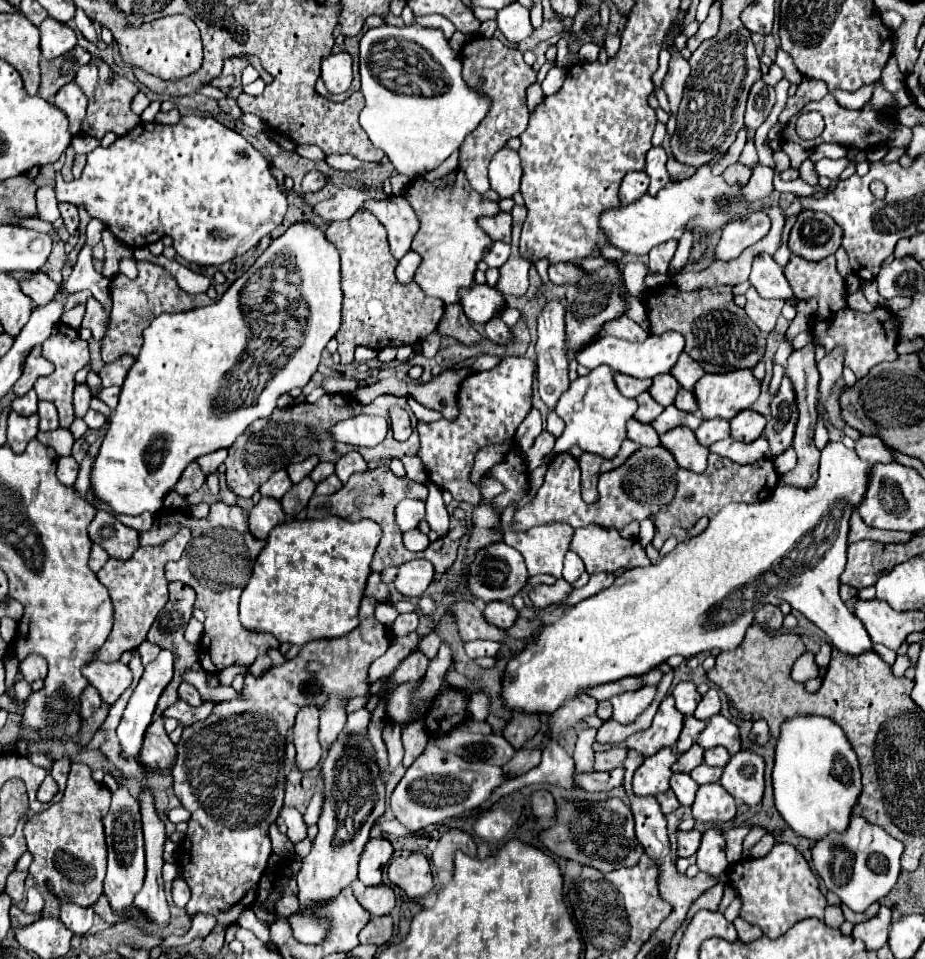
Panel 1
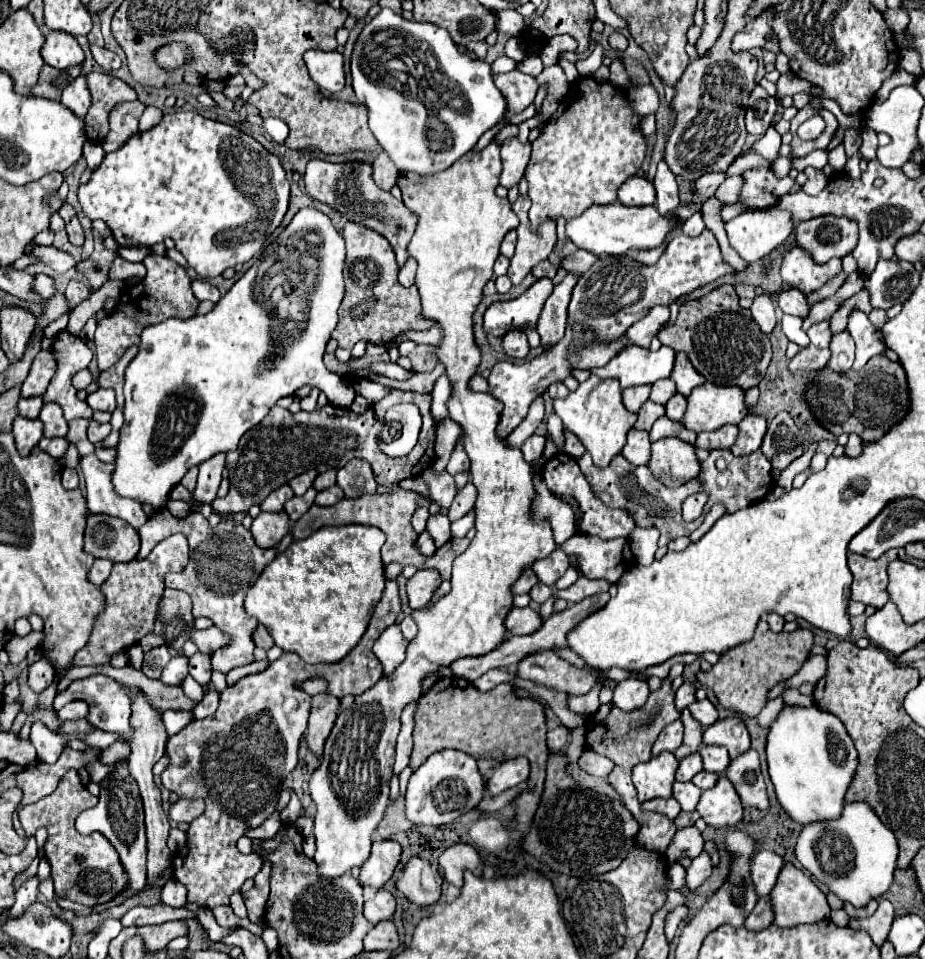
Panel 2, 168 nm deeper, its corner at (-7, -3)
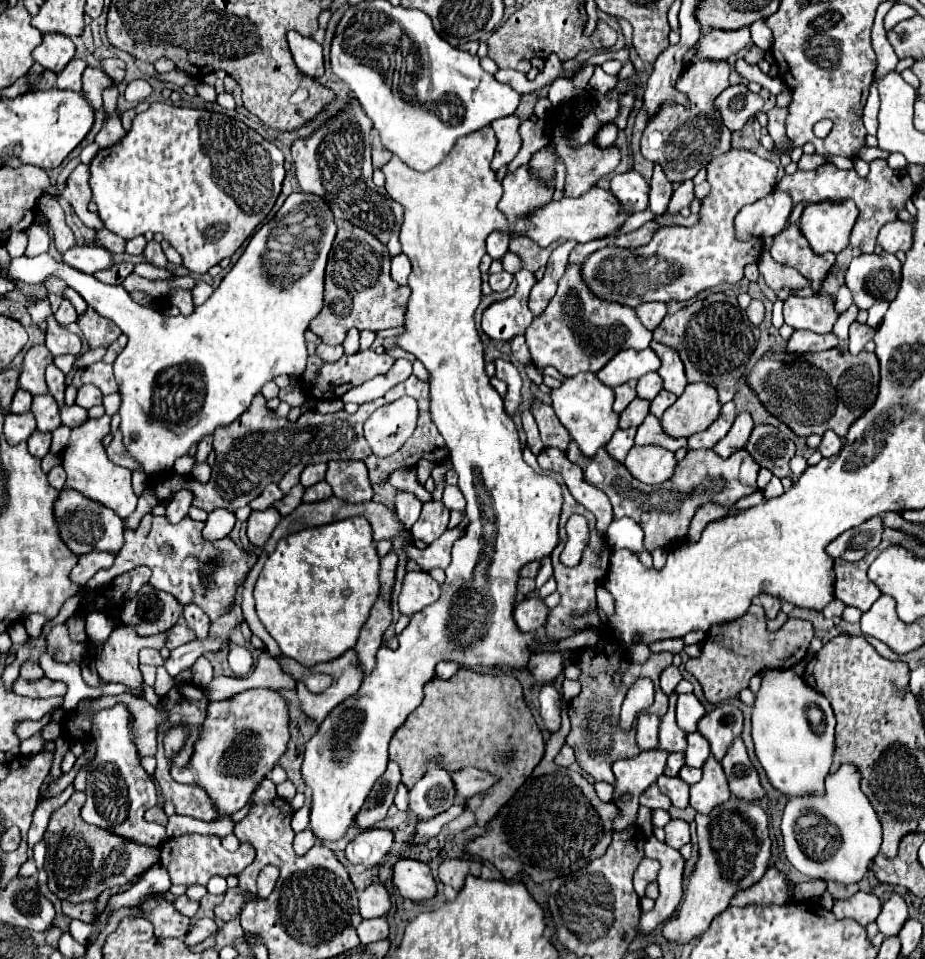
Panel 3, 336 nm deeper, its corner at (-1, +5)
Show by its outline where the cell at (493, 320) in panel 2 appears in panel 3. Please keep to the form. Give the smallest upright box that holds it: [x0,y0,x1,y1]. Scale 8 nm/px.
[482,271,536,341]

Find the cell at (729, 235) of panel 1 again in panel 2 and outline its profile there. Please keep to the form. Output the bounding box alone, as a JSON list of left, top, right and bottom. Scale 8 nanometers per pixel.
[724,207,794,263]

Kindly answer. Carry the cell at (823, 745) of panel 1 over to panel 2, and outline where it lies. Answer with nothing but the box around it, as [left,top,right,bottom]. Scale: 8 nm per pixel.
[766,705,858,825]

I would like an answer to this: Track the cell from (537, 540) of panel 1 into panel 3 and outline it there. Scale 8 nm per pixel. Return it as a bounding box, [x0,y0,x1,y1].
[536,557,552,589]

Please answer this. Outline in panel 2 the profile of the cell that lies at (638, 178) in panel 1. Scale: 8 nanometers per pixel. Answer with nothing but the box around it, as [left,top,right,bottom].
[618,177,656,207]

